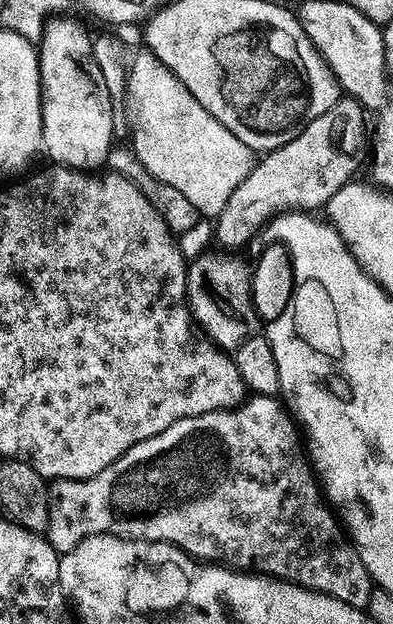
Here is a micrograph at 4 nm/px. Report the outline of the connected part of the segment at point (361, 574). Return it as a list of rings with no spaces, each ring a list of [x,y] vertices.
[[[252,395],[245,398],[238,407],[221,409],[202,413],[194,417],[186,417],[182,421],[174,421],[170,429],[162,429],[154,437],[134,445],[118,461],[114,461],[102,473],[98,473],[89,479],[62,479],[55,484],[54,498],[52,499],[52,516],[48,522],[46,538],[52,544],[57,553],[72,551],[82,540],[91,535],[106,535],[111,532],[113,535],[123,539],[144,538],[150,541],[176,540],[189,551],[197,552],[199,555],[222,555],[225,554],[232,564],[255,565],[264,567],[264,571],[275,576],[285,575],[291,580],[299,580],[303,586],[310,585],[316,588],[323,588],[323,592],[329,592],[338,601],[346,601],[351,607],[367,608],[370,597],[374,590],[372,574],[366,569],[356,544],[346,534],[337,512],[330,506],[317,478],[315,470],[306,454],[306,447],[300,444],[302,431],[297,420],[290,414],[287,406],[279,398],[270,395]]]

